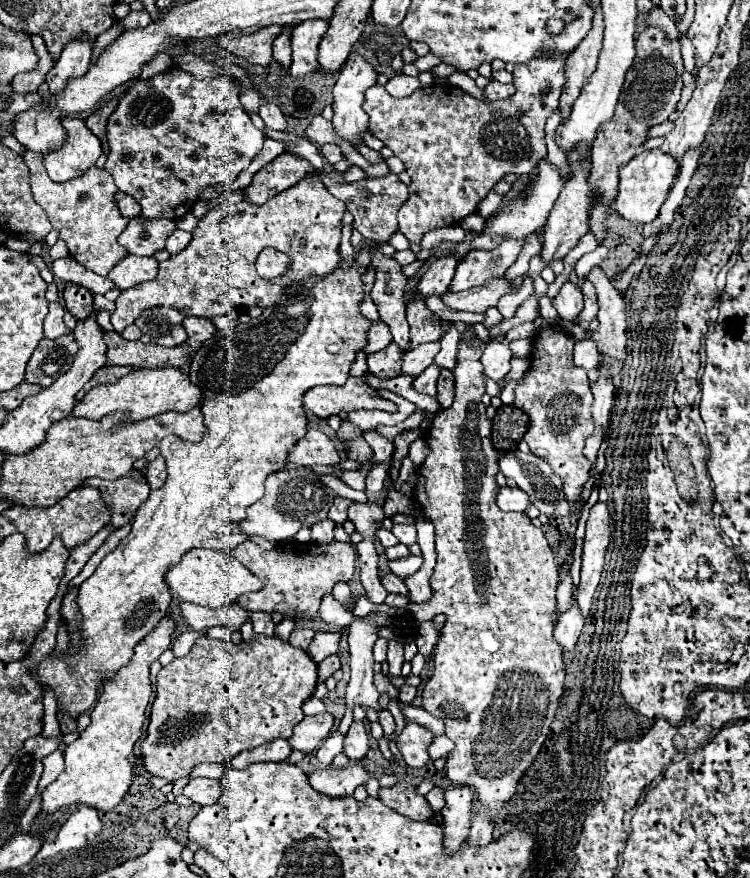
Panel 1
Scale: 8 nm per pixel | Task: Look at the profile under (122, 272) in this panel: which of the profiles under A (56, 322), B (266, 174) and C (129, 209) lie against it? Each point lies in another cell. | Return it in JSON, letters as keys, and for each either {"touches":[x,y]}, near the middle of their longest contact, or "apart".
{"A":"apart","B":"apart","C":"apart"}

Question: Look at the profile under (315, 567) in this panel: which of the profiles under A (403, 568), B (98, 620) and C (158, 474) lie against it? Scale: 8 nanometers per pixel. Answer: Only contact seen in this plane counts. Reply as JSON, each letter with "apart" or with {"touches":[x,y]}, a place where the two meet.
{"A":"apart","B":{"touches":[238,544]},"C":"apart"}

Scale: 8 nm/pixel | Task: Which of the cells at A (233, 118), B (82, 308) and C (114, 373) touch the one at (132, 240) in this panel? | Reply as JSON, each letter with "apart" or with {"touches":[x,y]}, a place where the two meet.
{"A":{"touches":[156,219]},"B":"apart","C":"apart"}

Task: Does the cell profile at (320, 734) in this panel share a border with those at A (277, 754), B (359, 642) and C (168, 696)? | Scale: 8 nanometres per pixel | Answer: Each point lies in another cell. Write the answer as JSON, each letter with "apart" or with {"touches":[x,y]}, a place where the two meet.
{"A":{"touches":[290,744]},"B":"apart","C":{"touches":[294,727]}}

